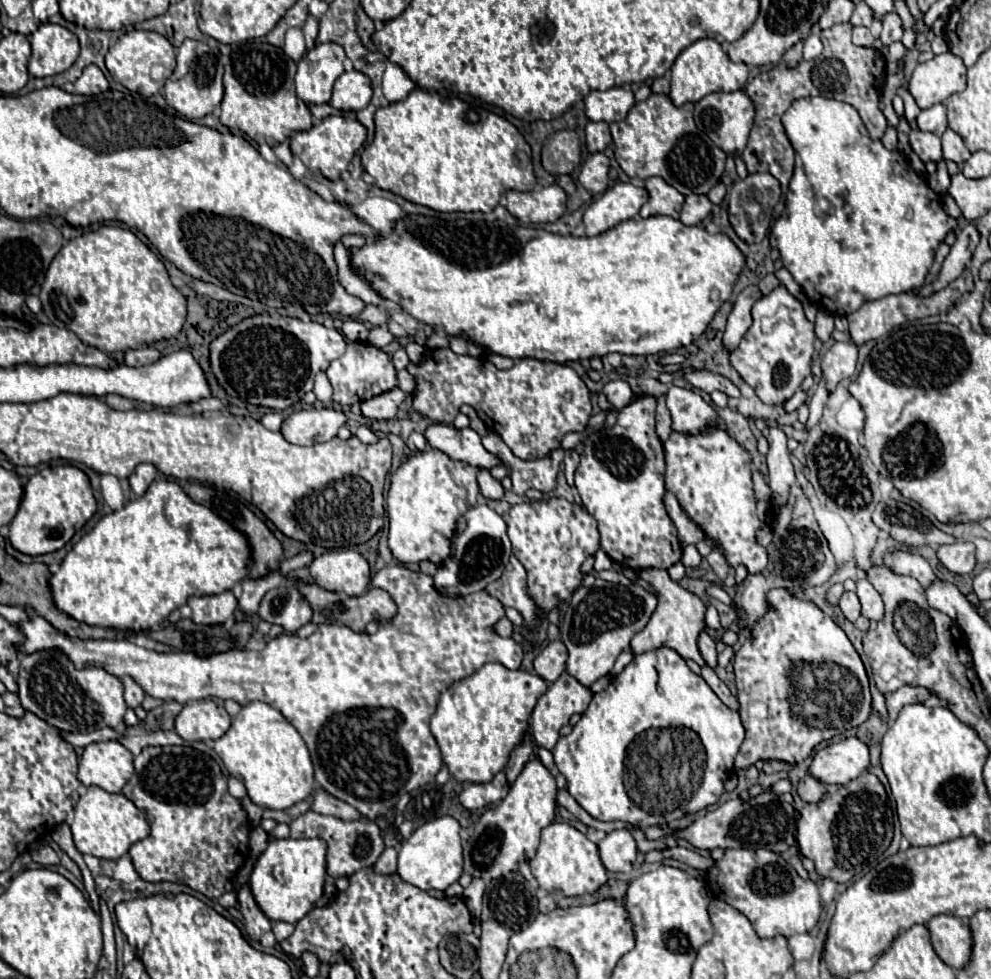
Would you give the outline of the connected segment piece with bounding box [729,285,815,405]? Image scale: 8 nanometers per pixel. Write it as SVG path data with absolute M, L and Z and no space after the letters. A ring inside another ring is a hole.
M783 285L775 287L769 295L761 297L753 305L751 317L753 317L753 325L749 327L749 331L741 339L739 347L731 353L731 357L729 357L731 359L731 365L743 377L743 381L749 383L755 389L757 397L763 403L781 405L785 399L789 399L799 389L799 385L803 383L803 379L807 375L811 375L811 357L813 357L813 341L815 341L813 323L807 321L801 303ZM779 305L789 307L791 319L793 319L793 329L789 327L787 329L787 335L763 333L761 331L761 319L765 315L775 315L777 309L779 309Z

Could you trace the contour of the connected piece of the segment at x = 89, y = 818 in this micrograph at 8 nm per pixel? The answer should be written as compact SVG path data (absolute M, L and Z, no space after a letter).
M87 787L87 793L75 805L75 821L71 825L77 849L83 855L117 861L129 847L149 835L145 813L139 811L123 793L107 793L101 787Z

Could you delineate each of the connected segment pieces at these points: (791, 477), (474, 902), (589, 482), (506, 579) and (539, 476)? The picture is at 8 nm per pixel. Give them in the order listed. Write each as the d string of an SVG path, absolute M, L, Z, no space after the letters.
M769 427L769 453L767 453L767 465L769 465L769 485L773 491L771 501L775 505L783 505L787 501L789 487L795 485L795 473L793 465L789 461L789 449L787 449L787 435L781 427Z
M475 877L471 881L471 885L463 893L463 899L465 899L465 903L467 903L469 911L471 911L473 926L474 923L475 925L479 922L481 924L480 916L483 907L483 889L485 889L485 881L479 879L479 877Z
M643 397L627 407L623 407L617 415L617 423L611 429L603 429L593 433L583 443L581 463L575 471L575 489L581 497L583 507L595 517L599 529L599 545L601 549L621 567L629 567L635 571L655 567L669 569L677 561L681 561L681 541L677 539L677 529L667 509L663 505L665 495L665 455L663 443L655 433L655 397Z
M515 557L509 559L501 579L487 587L487 593L497 597L505 607L517 609L523 615L527 627L537 627L539 625L541 619L537 617L537 607L527 597L527 575L525 575L525 569Z
M495 431L483 437L483 447L489 453L499 455L503 465L509 469L509 477L513 481L513 493L525 495L527 489L539 489L543 493L549 493L557 487L557 473L565 455L563 449L557 449L555 453L543 459L523 461L511 453L511 449L503 443L503 439Z

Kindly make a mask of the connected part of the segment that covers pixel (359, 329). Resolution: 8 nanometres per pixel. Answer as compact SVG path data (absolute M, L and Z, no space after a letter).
M347 319L343 321L343 327L341 327L341 333L349 339L349 341L367 341L367 335L369 335L369 329L357 321L357 319Z

